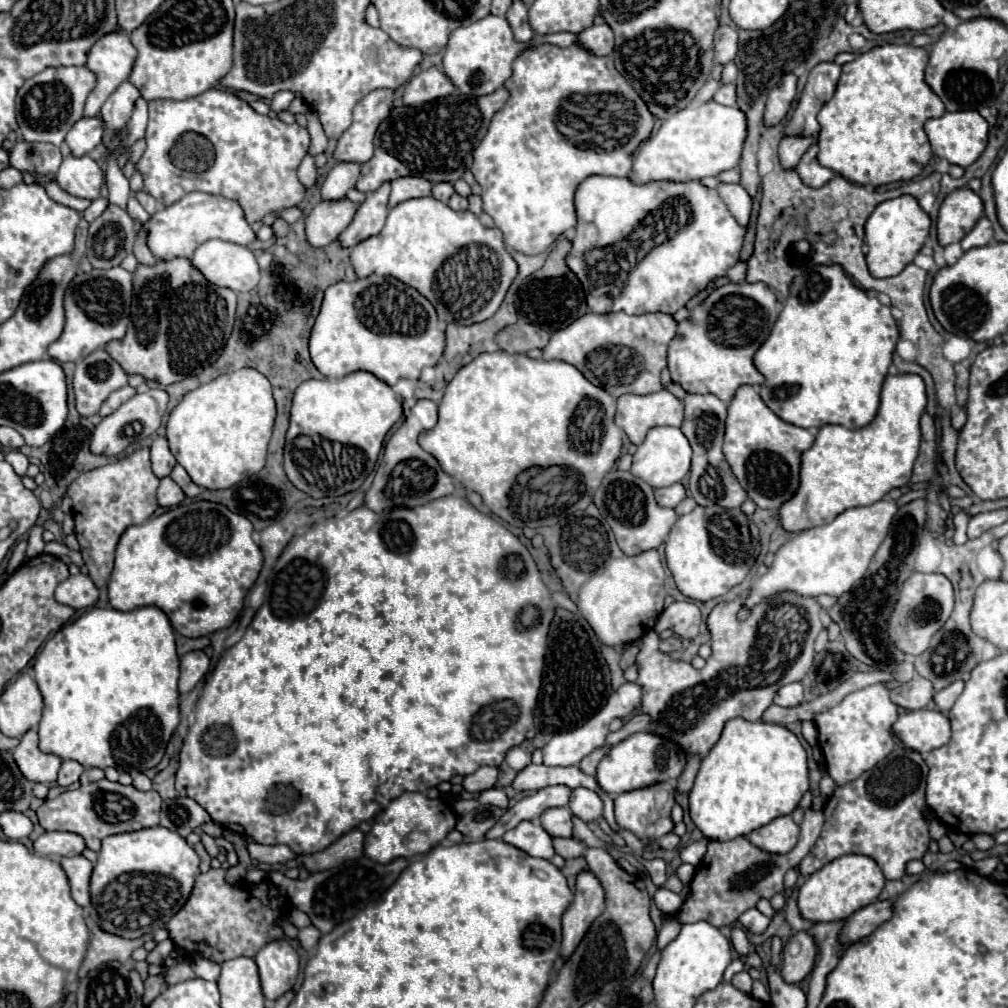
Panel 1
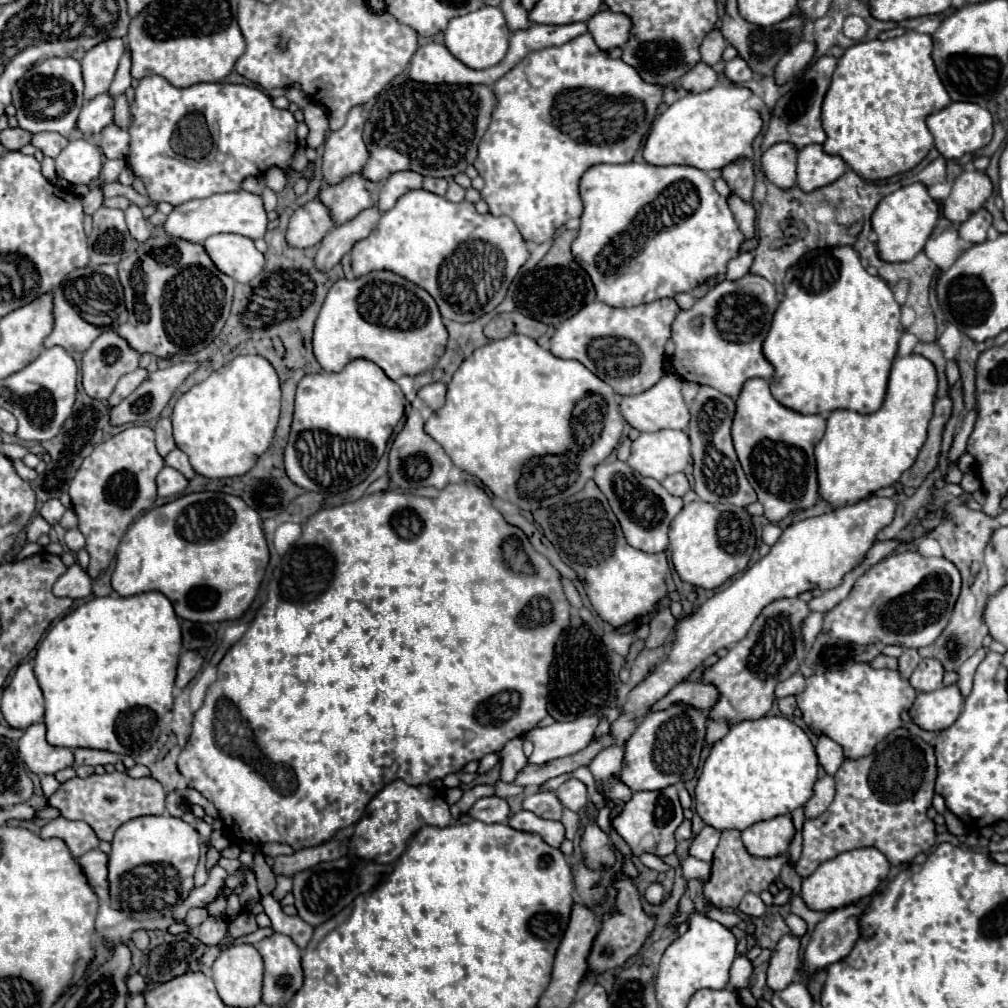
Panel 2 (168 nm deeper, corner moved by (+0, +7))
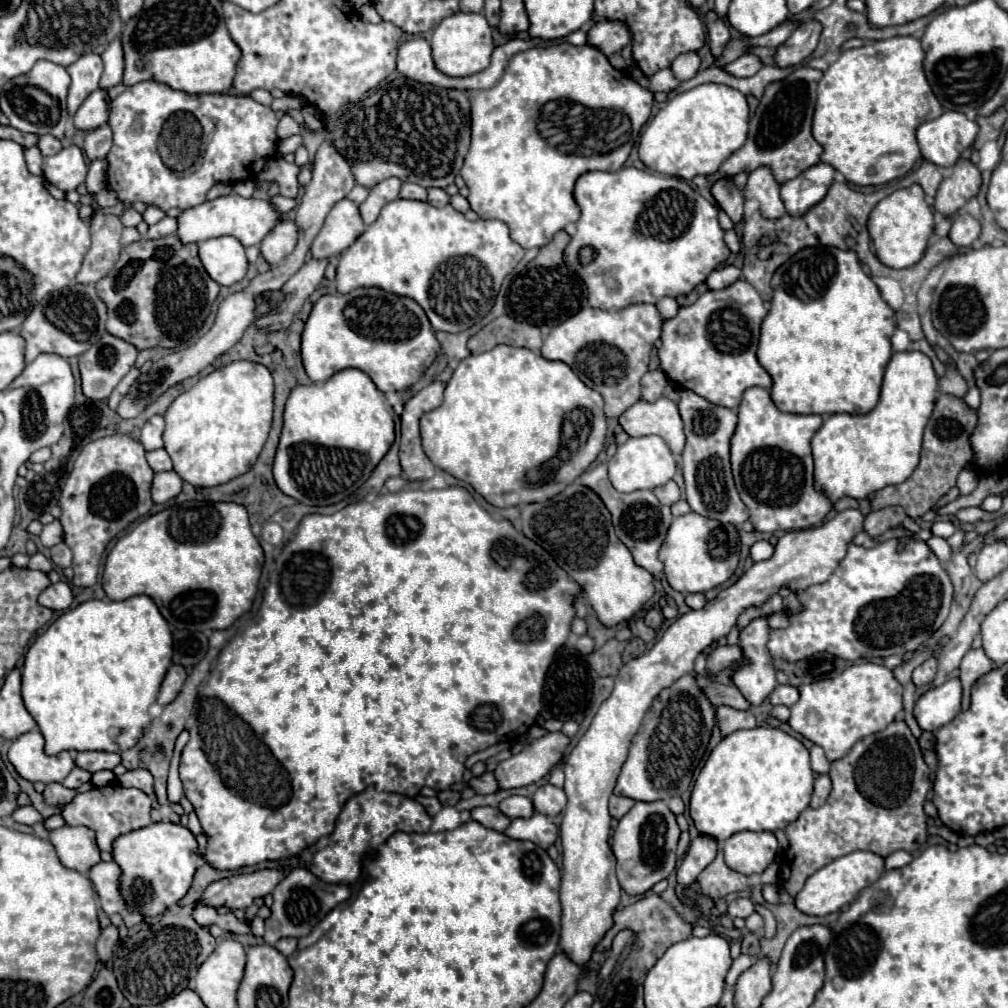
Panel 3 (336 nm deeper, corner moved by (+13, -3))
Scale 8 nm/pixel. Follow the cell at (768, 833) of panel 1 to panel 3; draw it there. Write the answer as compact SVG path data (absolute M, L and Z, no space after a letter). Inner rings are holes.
M741 831L723 841L725 863L743 873L763 873L775 859L777 839L769 831Z

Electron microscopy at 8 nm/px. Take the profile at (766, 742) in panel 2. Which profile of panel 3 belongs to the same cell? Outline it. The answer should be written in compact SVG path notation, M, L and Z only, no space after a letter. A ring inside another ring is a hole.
M775 727L739 729L723 737L703 765L691 793L689 815L701 835L725 841L739 831L787 827L809 807L813 771L807 747Z

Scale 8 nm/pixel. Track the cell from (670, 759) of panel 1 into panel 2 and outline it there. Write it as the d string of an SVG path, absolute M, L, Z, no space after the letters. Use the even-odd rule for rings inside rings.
M674 703L664 711L648 713L626 741L624 767L618 779L632 791L658 791L694 779L706 741L706 723L708 711L700 711L686 703Z

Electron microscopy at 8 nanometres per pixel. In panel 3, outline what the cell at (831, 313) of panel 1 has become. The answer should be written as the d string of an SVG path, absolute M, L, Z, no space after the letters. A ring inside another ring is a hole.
M835 247L803 249L775 271L771 285L775 295L761 325L757 359L773 379L771 399L775 407L797 415L869 413L879 401L883 373L891 359L895 311L881 299L871 277L863 273L857 253Z

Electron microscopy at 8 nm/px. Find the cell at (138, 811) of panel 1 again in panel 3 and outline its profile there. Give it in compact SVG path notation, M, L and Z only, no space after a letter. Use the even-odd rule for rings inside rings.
M109 783L105 787L93 787L91 791L77 793L69 803L61 807L61 817L67 825L83 825L95 833L97 847L101 851L111 851L111 843L129 831L151 825L151 799L139 789L127 789L119 783Z

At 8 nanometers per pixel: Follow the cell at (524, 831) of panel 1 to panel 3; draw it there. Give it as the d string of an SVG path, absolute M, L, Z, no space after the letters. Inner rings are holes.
M535 813L529 819L513 819L503 833L511 839L533 841L541 849L551 847L557 839L557 827L541 813Z

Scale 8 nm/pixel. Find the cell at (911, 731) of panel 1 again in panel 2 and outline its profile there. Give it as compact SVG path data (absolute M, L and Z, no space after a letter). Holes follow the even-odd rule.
M958 685L940 687L930 693L918 693L910 717L914 723L926 731L942 731L948 729L960 715L964 705L964 697Z

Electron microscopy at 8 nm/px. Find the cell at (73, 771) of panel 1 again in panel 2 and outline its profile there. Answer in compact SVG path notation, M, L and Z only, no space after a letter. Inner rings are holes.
M74 749L74 767L78 765L116 765L122 757L118 757L118 753L110 753L110 751L102 751L102 749Z

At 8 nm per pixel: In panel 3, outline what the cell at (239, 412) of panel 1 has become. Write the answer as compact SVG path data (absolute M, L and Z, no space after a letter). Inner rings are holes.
M235 361L229 363L207 377L199 379L189 391L181 393L165 411L165 451L173 461L175 473L197 487L215 487L227 483L245 471L257 461L273 417L273 377L267 367L251 361Z

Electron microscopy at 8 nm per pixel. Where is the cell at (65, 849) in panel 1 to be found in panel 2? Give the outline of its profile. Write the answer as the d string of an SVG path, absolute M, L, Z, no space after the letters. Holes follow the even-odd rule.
M58 817L54 821L50 821L48 825L42 827L40 837L50 839L50 837L58 837L62 841L66 841L66 845L70 847L70 853L78 859L84 853L92 851L98 847L100 839L96 837L94 829L90 829L88 823L84 821L70 821L66 817Z

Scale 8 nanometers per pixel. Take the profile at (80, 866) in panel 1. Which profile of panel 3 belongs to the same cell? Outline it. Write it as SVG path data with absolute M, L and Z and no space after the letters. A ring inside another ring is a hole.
M101 861L101 863L93 865L89 869L89 877L91 877L95 893L99 897L101 909L107 915L125 911L125 907L121 907L121 899L117 899L117 865L113 861L111 863Z

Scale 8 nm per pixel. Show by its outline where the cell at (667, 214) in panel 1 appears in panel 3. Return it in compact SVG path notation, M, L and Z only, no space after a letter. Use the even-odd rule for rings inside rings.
M623 167L615 173L589 171L575 183L575 201L581 209L581 217L577 221L577 233L571 237L563 259L565 265L583 279L589 291L589 305L595 309L613 313L635 303L657 303L661 297L687 295L731 255L723 241L717 209L683 179L635 167ZM581 247L591 247L595 251L593 261L587 265L579 261Z

